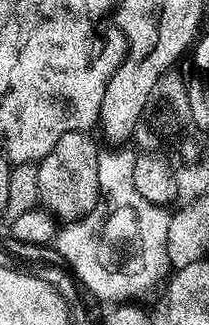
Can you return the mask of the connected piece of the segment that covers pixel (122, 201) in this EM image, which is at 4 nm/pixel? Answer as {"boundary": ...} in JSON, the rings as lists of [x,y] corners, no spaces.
{"boundary":[[[100,150],[97,157],[99,166],[99,203],[86,217],[68,222],[60,226],[55,233],[53,250],[64,259],[72,276],[81,284],[82,290],[104,299],[110,305],[120,301],[129,301],[133,295],[147,291],[163,274],[169,271],[167,262],[167,220],[168,212],[145,201],[141,193],[137,193],[137,185],[133,185],[134,158],[123,159],[122,150]]]}

